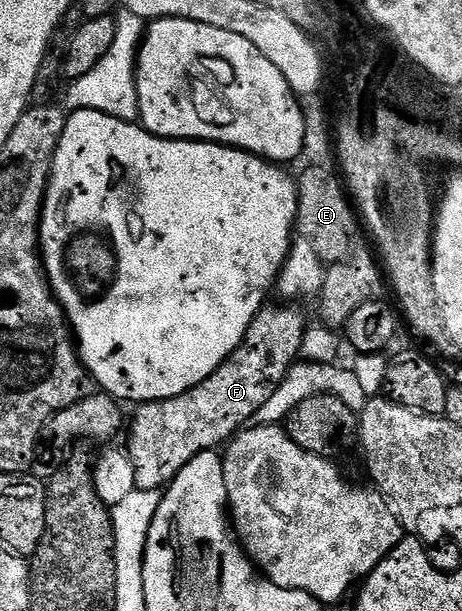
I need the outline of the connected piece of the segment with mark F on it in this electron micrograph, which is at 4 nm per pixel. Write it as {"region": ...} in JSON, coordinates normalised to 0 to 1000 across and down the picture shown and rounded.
{"region":[[[589,498],[571,499],[569,506],[561,509],[561,514],[539,530],[539,537],[530,543],[526,560],[517,568],[506,573],[500,581],[494,583],[478,597],[459,609],[459,612],[446,619],[435,628],[426,628],[418,637],[403,638],[392,648],[374,648],[372,651],[359,651],[353,658],[312,658],[299,666],[301,671],[292,678],[292,686],[281,686],[279,704],[284,697],[284,718],[271,725],[271,735],[284,746],[284,758],[288,759],[288,773],[292,774],[292,792],[299,800],[305,802],[344,802],[346,799],[359,797],[379,782],[381,773],[392,766],[400,766],[400,759],[409,759],[409,753],[418,753],[418,746],[426,746],[435,740],[446,736],[465,736],[468,733],[481,732],[485,727],[500,722],[519,704],[528,702],[541,692],[545,681],[556,674],[561,668],[591,645],[593,638],[608,628],[613,619],[626,609],[630,599],[634,599],[643,588],[654,581],[656,576],[656,552],[665,542],[669,532],[669,522],[654,514],[645,506],[649,504],[639,498],[604,498],[613,501],[587,501]]]}

